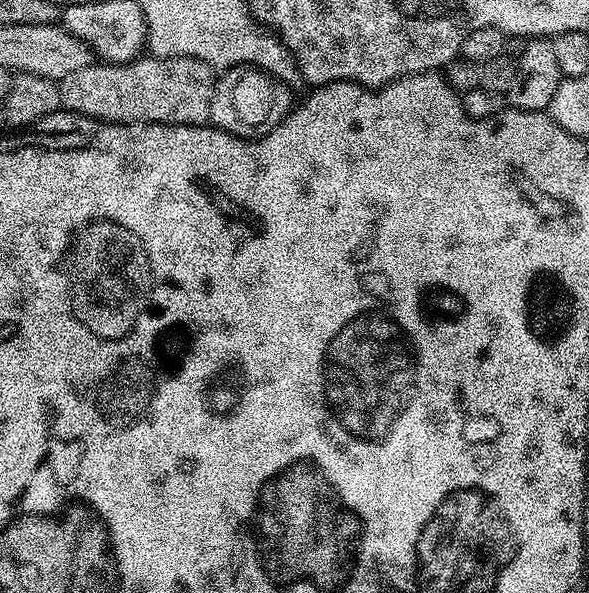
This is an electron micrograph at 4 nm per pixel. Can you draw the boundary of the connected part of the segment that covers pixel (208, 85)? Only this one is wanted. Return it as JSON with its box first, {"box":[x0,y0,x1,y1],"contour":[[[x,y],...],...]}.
{"box":[57,57,216,127],"contour":[[[140,57],[131,63],[93,61],[85,69],[77,69],[69,73],[69,77],[58,80],[57,86],[60,108],[75,115],[88,115],[90,119],[100,119],[103,123],[176,123],[197,127],[210,120],[216,82],[216,72],[200,59]]]}

